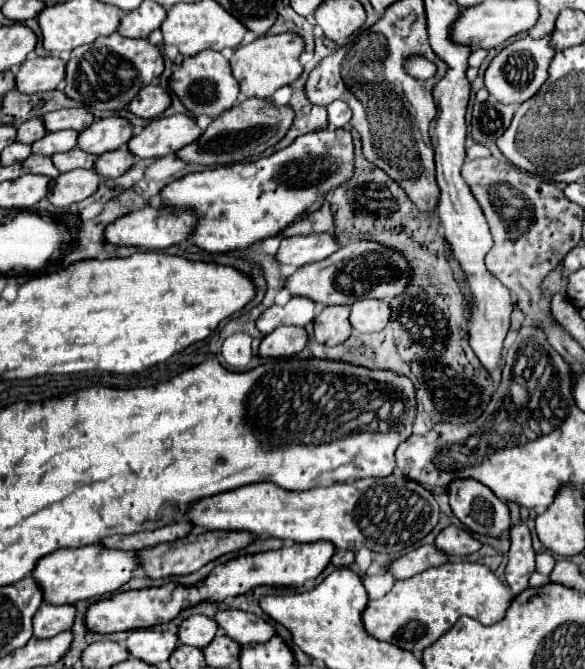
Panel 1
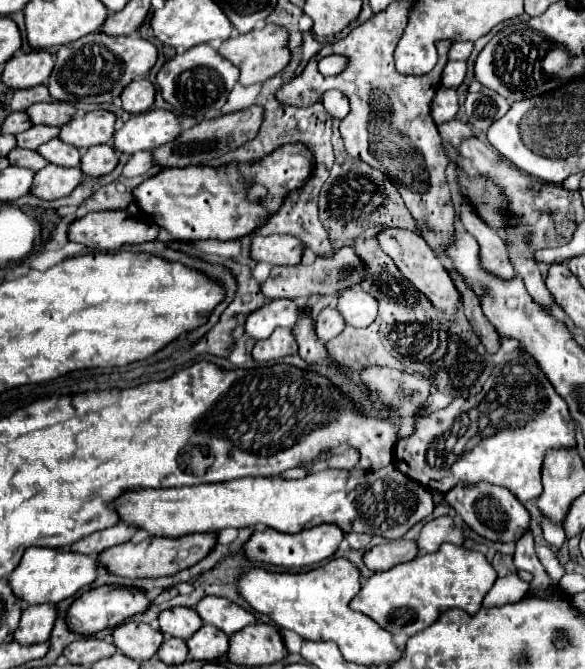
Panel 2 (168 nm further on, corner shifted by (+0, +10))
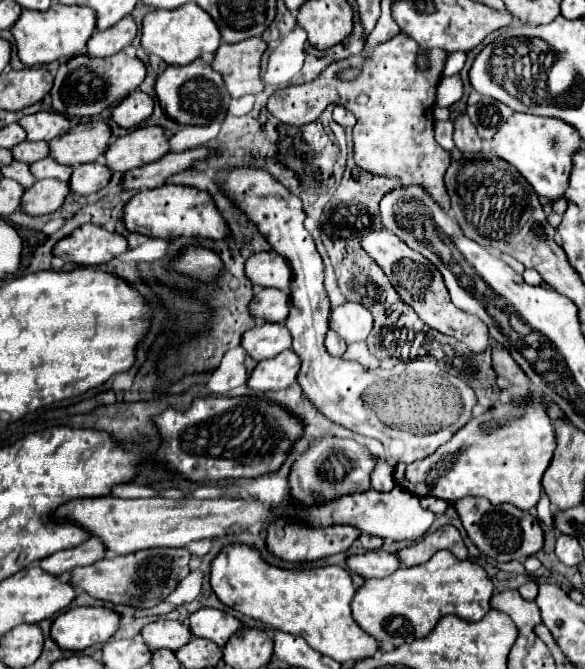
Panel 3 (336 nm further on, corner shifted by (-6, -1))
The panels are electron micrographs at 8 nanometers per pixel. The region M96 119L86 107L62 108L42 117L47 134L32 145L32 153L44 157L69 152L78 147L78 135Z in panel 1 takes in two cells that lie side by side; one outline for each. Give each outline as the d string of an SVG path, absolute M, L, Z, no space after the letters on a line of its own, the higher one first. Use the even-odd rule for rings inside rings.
M82 106L62 108L61 110L49 112L42 117L45 129L49 132L58 132L67 129L81 132L85 128L89 128L95 119L95 115Z
M60 130L58 132L47 132L41 140L32 145L32 153L41 154L44 157L53 157L53 154L69 152L78 147L78 135L75 130Z

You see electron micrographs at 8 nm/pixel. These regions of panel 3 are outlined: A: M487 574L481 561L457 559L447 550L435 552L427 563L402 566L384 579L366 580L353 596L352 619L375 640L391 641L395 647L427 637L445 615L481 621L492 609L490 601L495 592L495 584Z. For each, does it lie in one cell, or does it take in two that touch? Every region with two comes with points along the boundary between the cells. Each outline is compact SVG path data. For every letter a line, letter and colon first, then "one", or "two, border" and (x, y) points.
A: one

